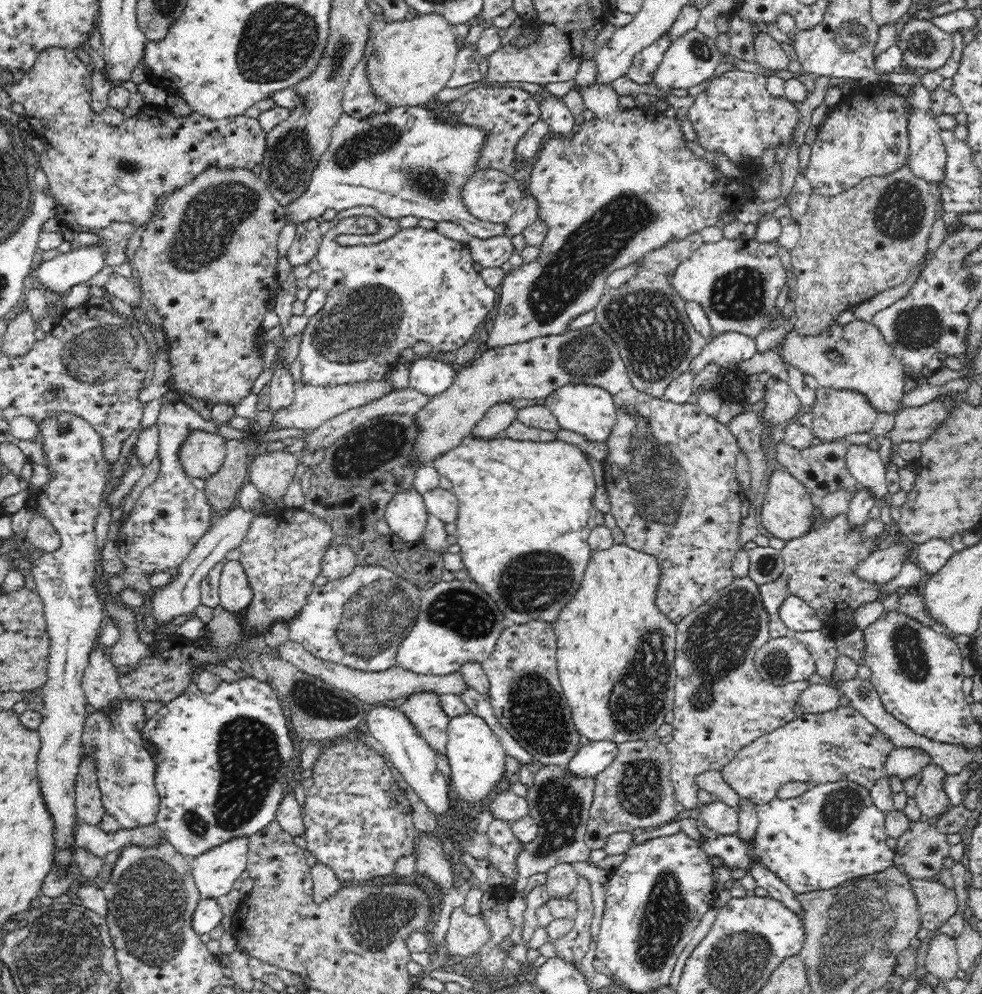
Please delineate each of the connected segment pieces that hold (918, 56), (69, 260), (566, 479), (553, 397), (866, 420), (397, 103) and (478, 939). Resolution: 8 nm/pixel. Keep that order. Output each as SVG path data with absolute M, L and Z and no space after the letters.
M906 17L897 44L908 66L926 70L942 68L953 50L952 33L938 28L930 18Z
M102 239L100 244L95 241L90 245L84 245L78 250L70 250L66 254L60 254L56 258L52 258L48 261L43 261L39 268L35 271L36 280L42 283L46 289L51 290L54 294L66 295L70 292L70 289L76 284L82 284L82 282L88 282L94 274L98 274L104 264L106 264L105 256L105 241Z
M503 435L495 439L480 439L470 436L463 439L462 444L456 446L456 448L450 449L450 452L446 452L446 454L438 456L436 460L432 460L430 465L437 470L440 477L448 478L454 486L451 491L458 499L455 535L461 548L459 554L464 563L464 568L467 568L472 581L496 601L496 605L504 614L507 623L528 624L536 620L542 620L553 624L554 620L558 619L560 612L573 600L576 592L580 589L586 567L590 562L590 554L592 554L592 550L588 546L588 536L590 536L592 528L596 526L596 507L592 504L592 500L597 484L592 470L592 463L584 455L583 447L556 438L550 442L534 442L514 440Z
M566 384L545 398L545 405L557 418L561 428L581 434L586 442L606 442L617 422L616 405L610 392L587 384Z
M819 387L815 392L815 401L810 408L813 416L811 431L813 436L822 442L842 441L844 436L850 434L868 433L874 426L878 412L864 395L852 390L835 390L822 387Z
M414 13L411 17L379 25L373 36L373 53L367 58L367 77L374 97L384 107L418 107L434 99L446 88L455 68L458 45L455 28L441 14Z
M463 907L455 908L450 916L449 929L443 947L451 959L462 959L490 940L490 929L480 914L466 914Z

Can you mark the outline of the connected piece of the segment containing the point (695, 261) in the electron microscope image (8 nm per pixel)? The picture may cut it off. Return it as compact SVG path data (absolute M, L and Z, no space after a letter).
M723 238L722 240L718 240L718 242L714 244L705 243L703 246L700 246L698 250L696 250L690 257L686 260L683 260L678 264L669 280L669 284L672 285L672 288L679 294L679 297L682 300L686 300L687 302L697 302L706 313L708 317L709 323L711 324L711 333L712 336L710 338L706 338L706 342L710 342L710 339L716 334L722 334L722 332L739 332L740 334L745 334L750 338L755 338L755 336L762 332L763 328L767 327L772 321L770 321L770 314L775 314L777 317L780 317L780 313L776 312L774 309L774 303L776 302L776 298L784 283L786 282L786 269L782 267L782 260L780 256L778 256L779 242L770 242L770 243L760 243L755 239L752 240L744 240L743 238L738 238L735 240L730 240Z

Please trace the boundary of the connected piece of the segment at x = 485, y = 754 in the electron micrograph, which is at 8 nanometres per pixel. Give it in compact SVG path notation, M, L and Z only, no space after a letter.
M470 712L450 720L445 754L451 768L449 779L459 798L470 806L486 800L502 780L502 776L507 774L504 769L506 753L502 743L481 717Z

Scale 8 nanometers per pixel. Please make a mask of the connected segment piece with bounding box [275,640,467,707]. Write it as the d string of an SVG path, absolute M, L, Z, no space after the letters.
M290 640L281 644L275 654L280 659L288 660L298 670L317 676L332 686L350 692L350 694L365 703L367 707L392 704L398 698L408 698L410 695L419 693L420 691L434 692L438 696L443 694L461 695L467 687L465 680L462 678L461 671L444 676L434 676L418 674L396 666L380 672L364 672L341 664L325 662L307 652L299 643L294 643Z

